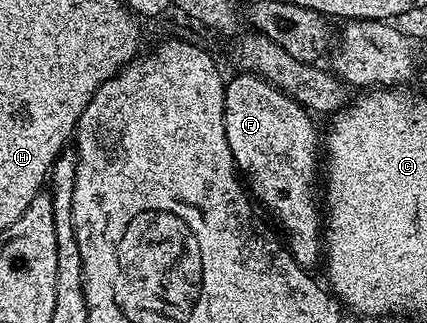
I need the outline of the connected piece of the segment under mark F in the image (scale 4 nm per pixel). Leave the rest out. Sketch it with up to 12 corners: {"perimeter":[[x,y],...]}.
{"perimeter":[[235,74],[224,133],[304,268],[324,255],[320,127]]}

